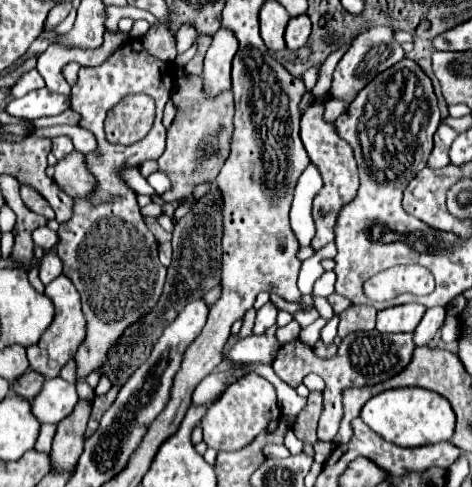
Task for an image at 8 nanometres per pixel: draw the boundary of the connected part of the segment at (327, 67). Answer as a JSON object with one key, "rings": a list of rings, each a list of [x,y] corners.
{"rings":[[[350,42],[346,44],[346,46],[340,46],[336,52],[332,52],[328,58],[326,58],[326,62],[320,66],[320,72],[318,72],[318,82],[316,82],[316,86],[314,86],[314,96],[322,96],[322,94],[328,94],[328,90],[330,90],[330,84],[332,84],[332,72],[334,72],[334,68],[336,68],[336,64],[338,64],[338,60],[340,60],[340,56],[348,50],[348,46],[350,46]]]}

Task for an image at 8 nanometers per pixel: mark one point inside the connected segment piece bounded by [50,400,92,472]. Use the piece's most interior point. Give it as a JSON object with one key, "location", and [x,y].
{"location":[68,441]}

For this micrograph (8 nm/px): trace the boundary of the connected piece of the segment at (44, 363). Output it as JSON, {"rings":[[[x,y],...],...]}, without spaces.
{"rings":[[[60,274],[58,278],[54,278],[48,286],[46,286],[46,296],[54,302],[56,306],[56,316],[54,316],[54,322],[46,328],[46,332],[42,334],[42,338],[38,340],[38,344],[34,346],[28,346],[28,360],[30,360],[30,370],[34,372],[42,372],[46,378],[52,378],[52,376],[58,376],[60,368],[70,360],[74,358],[78,346],[84,342],[86,338],[86,320],[84,320],[84,314],[80,310],[80,294],[78,290],[74,288],[74,284],[64,276]]]}

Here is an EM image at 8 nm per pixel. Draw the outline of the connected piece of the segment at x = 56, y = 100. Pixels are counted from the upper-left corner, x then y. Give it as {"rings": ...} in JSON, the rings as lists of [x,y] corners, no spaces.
{"rings":[[[46,88],[28,92],[26,96],[16,98],[6,106],[6,110],[12,116],[28,118],[28,120],[42,118],[42,116],[56,116],[56,114],[64,112],[66,108],[68,108],[66,98],[62,94],[54,94],[54,92],[46,90]]]}

